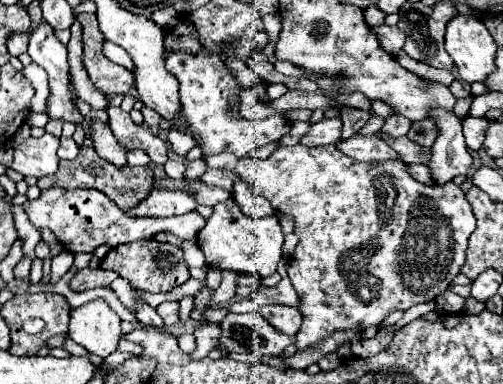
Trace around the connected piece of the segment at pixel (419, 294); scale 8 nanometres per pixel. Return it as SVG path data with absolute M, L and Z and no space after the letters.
M297 144L297 146L281 146L279 150L275 150L265 160L235 158L233 154L227 154L227 152L217 154L217 156L207 156L205 160L207 160L209 168L235 170L249 184L249 190L253 194L267 198L277 212L283 212L283 214L287 214L295 220L295 234L299 236L299 244L295 248L295 254L293 254L293 260L291 260L291 266L289 266L289 280L291 280L295 292L299 294L299 298L303 298L301 306L299 306L299 310L303 314L303 324L301 324L299 332L295 334L297 350L307 350L311 346L317 346L321 340L331 336L335 330L365 330L365 328L371 328L371 326L379 326L395 310L407 310L407 308L411 308L419 302L429 302L429 300L437 298L437 294L445 292L453 284L453 278L461 272L463 262L465 262L467 240L477 226L471 204L467 202L465 192L459 186L455 186L453 182L447 182L443 186L421 184L409 174L407 164L399 158L395 158L391 162L355 162L355 160L347 158L345 154L341 154L333 144L331 146L317 146L317 148Z

